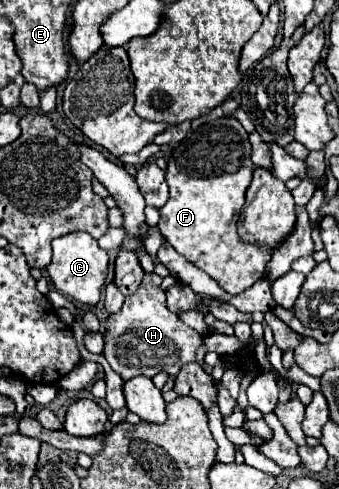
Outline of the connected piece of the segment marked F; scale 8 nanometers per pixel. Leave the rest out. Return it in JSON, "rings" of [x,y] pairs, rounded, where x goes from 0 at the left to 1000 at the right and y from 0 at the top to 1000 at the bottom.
{"rings":[[[681,237],[605,249],[558,270],[552,282],[510,303],[487,348],[504,401],[475,425],[469,474],[528,519],[611,556],[676,601],[711,601],[782,569],[788,536],[799,532],[788,507],[717,499],[693,466],[746,348],[735,274],[711,249]]]}

